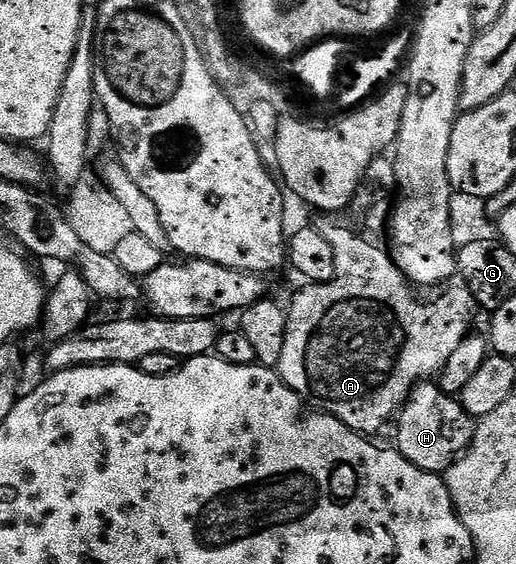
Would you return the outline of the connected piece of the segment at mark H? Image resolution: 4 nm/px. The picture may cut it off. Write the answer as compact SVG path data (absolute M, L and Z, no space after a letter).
M423 381L411 389L410 396L397 412L397 423L397 451L420 469L445 473L470 450L476 419L463 409L455 396L445 395L437 382Z

